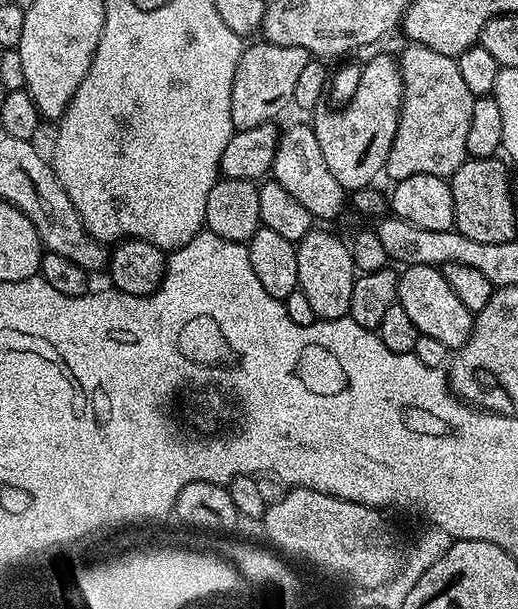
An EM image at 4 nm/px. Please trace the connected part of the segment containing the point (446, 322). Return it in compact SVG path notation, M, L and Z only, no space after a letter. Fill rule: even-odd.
M412 264L401 269L397 303L404 306L419 334L444 342L447 350L463 348L474 329L475 313L470 312L460 298L456 298L452 286L444 282L441 267L433 264Z

